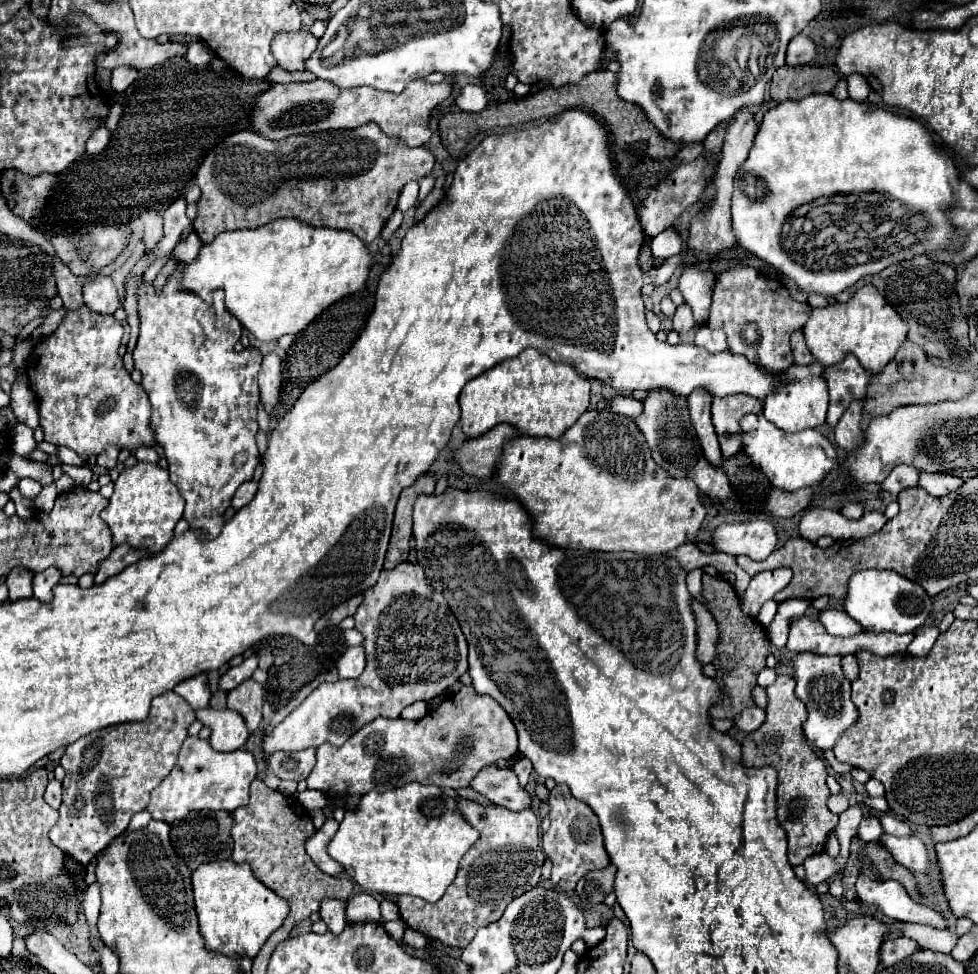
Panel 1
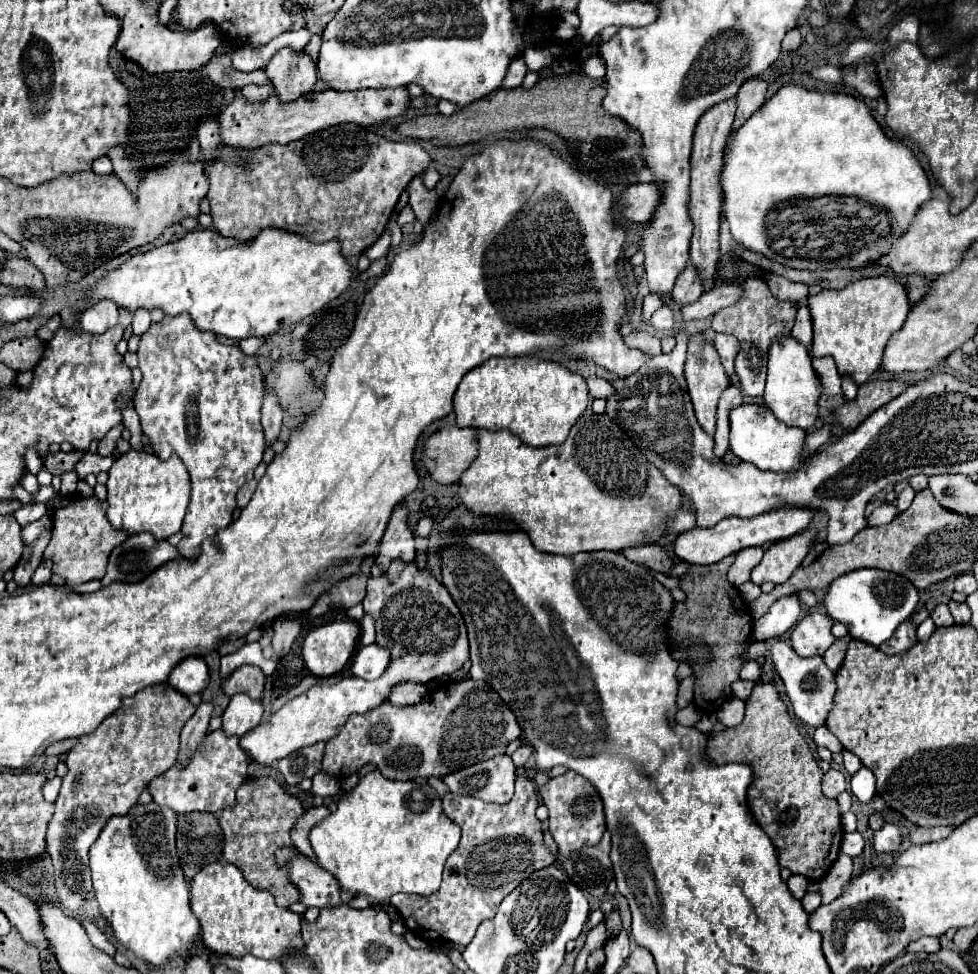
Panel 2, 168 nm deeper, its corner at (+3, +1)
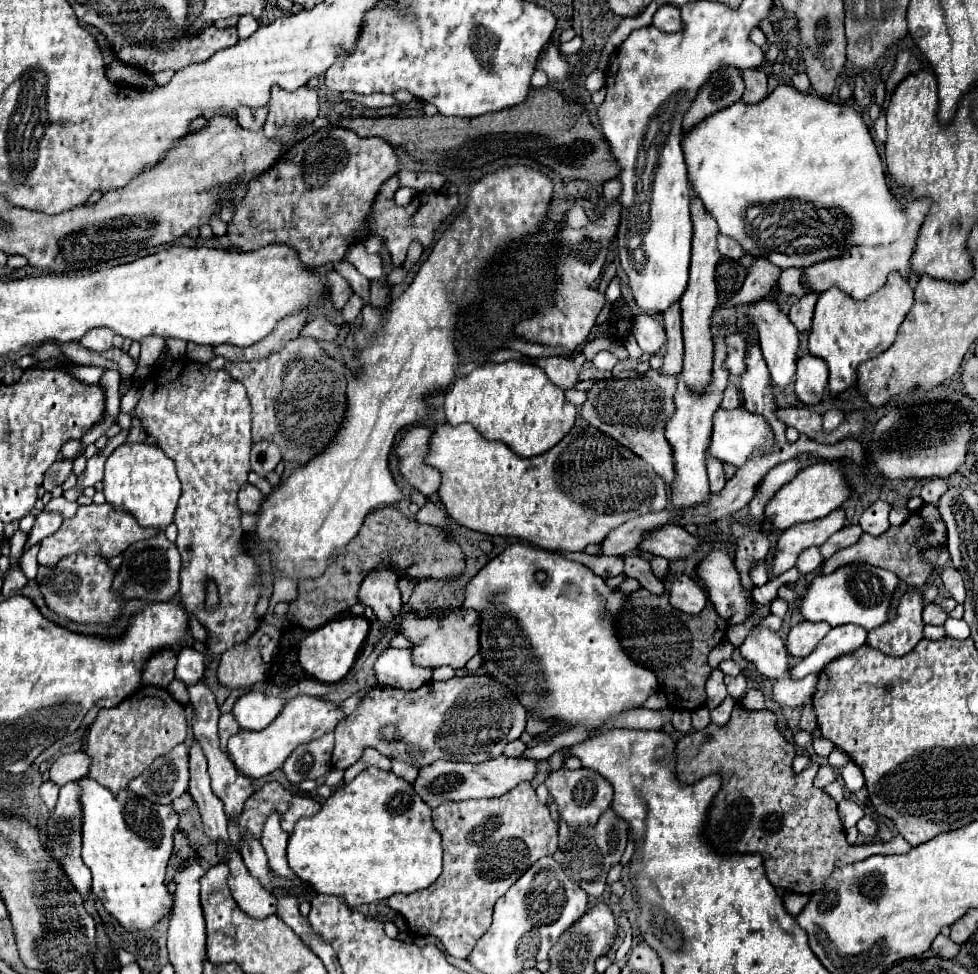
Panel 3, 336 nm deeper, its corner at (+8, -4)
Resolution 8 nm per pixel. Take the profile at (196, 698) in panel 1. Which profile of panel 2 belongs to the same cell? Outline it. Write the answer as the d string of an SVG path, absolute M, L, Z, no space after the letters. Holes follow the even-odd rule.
M190 657L184 659L178 667L174 667L174 671L168 677L168 683L184 693L184 695L194 695L194 693L202 693L208 685L208 667L204 663L202 657Z

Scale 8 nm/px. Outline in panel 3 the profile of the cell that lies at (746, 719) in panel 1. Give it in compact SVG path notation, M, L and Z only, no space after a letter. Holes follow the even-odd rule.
M727 696L715 710L711 710L711 722L717 724L717 726L723 726L727 724L727 718L731 716L731 710L735 706L735 700L731 696Z

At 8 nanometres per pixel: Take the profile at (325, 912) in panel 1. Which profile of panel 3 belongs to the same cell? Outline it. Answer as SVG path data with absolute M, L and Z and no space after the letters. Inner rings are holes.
M271 812L267 816L263 832L261 832L261 844L265 848L265 854L267 854L267 860L269 860L269 868L273 872L279 872L279 876L295 876L291 872L291 868L287 866L285 850L287 850L287 838L289 836L287 836L287 832L281 830L279 818L281 818L279 812Z

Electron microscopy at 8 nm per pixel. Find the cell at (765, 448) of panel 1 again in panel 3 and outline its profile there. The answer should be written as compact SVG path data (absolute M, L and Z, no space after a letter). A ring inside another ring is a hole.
M743 406L733 408L733 410L723 410L719 408L715 412L713 418L713 436L711 436L711 444L709 444L709 454L713 458L717 458L723 464L733 464L735 468L739 468L755 448L763 448L769 450L773 446L773 436L771 436L771 428L767 424L765 418L747 412Z

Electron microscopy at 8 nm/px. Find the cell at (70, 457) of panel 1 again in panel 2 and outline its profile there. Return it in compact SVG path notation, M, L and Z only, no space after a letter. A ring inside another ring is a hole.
M86 451L80 457L80 461L76 463L76 473L80 479L84 479L90 473L98 475L100 471L110 471L112 463L114 463L114 457L102 457L102 455L94 455L94 453Z

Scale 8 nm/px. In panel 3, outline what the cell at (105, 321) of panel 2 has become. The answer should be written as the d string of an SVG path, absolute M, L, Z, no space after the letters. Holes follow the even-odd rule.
M95 328L93 332L87 332L87 336L83 336L81 346L93 352L105 352L113 346L113 332L109 328Z

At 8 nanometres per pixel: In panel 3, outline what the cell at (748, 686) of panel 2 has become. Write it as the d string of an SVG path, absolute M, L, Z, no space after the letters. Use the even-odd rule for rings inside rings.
M739 674L739 676L735 676L735 678L725 676L725 686L727 686L727 692L729 692L735 700L739 700L739 698L745 694L747 680L745 680L745 676L743 676L743 674Z

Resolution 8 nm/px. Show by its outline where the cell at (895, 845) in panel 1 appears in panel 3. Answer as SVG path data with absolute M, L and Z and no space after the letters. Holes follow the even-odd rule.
M863 816L863 818L857 822L857 830L859 830L863 836L875 836L875 834L877 834L877 824L875 824L869 816Z

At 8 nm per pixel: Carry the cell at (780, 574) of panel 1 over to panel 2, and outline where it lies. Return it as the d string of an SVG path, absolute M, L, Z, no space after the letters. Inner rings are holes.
M804 531L800 535L774 543L764 553L764 559L754 567L750 581L756 585L766 583L766 581L772 581L776 585L788 581L790 575L800 567L806 553L810 551L814 535L816 535L814 531Z

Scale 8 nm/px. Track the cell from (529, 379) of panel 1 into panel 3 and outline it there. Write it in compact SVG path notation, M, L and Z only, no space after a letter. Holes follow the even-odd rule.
M507 360L501 364L489 362L483 366L477 366L467 376L457 378L455 384L445 394L445 414L451 426L469 422L479 430L479 434L485 440L499 440L507 444L517 456L533 458L535 454L543 454L549 448L553 448L563 436L569 434L577 418L577 408L565 400L565 392L559 386L555 386L539 366Z

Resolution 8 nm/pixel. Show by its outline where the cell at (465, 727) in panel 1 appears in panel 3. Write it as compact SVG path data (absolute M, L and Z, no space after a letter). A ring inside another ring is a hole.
M455 676L447 682L429 682L419 690L399 690L385 684L377 684L363 696L357 708L337 724L335 728L335 750L333 768L345 770L355 764L367 746L379 750L387 758L397 758L407 764L421 768L435 760L455 760L455 762L485 762L503 754L507 742L517 740L525 732L525 708L515 698L515 694L491 676Z

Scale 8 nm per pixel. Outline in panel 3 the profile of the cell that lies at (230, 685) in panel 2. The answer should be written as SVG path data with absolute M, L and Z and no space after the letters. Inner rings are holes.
M237 644L221 656L219 682L231 690L245 688L265 680L265 672L267 664L261 658L261 648Z

